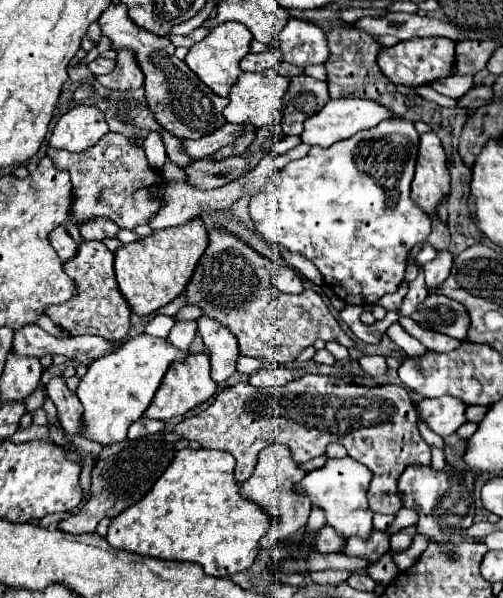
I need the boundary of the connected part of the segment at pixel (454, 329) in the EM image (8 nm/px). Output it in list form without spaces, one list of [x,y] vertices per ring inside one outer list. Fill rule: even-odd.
[[[428,295],[422,303],[422,309],[412,315],[422,327],[440,331],[454,339],[466,339],[470,329],[470,315],[464,305],[446,295]]]

